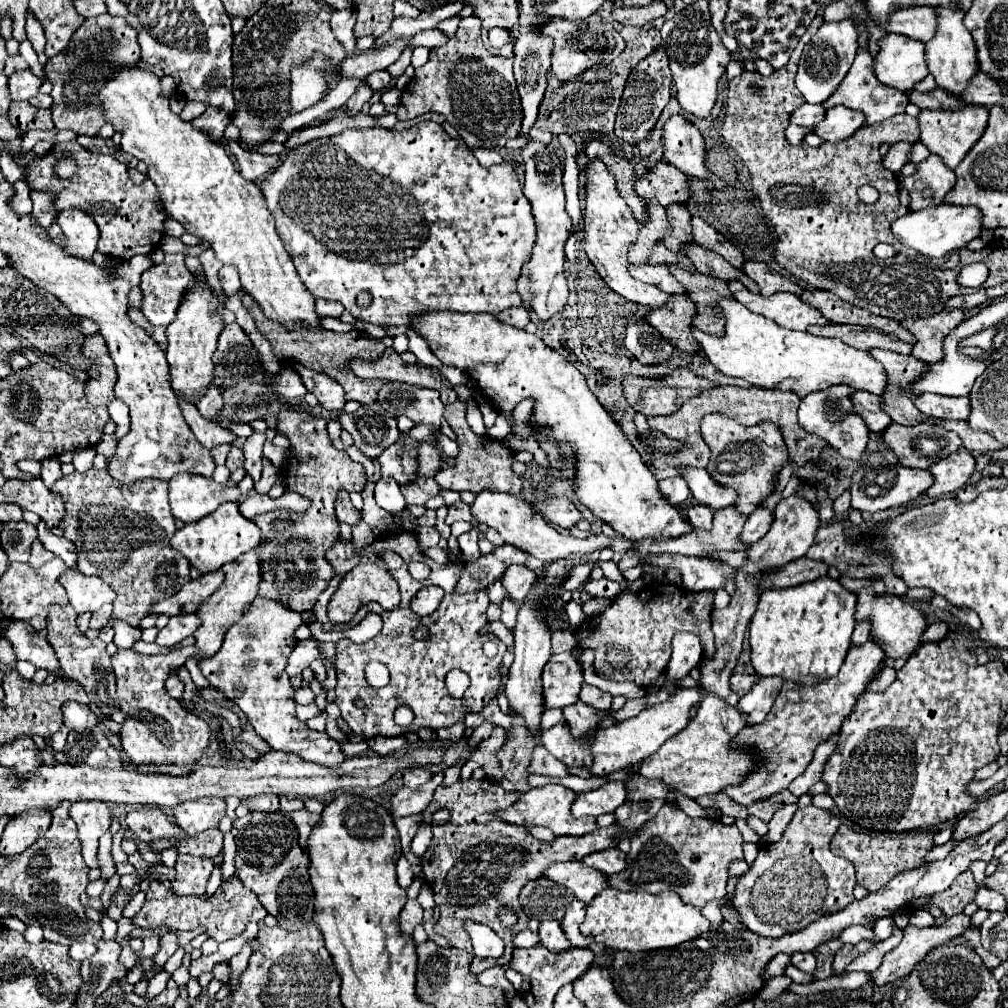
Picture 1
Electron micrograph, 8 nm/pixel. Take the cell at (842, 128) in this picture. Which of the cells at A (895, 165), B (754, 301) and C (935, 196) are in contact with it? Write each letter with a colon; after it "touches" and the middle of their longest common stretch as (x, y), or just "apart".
A: apart
B: apart
C: apart

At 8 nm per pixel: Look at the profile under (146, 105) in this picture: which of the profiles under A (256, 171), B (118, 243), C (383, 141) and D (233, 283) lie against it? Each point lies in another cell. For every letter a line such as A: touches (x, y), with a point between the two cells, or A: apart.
A: touches (236, 166)
B: touches (159, 194)
C: touches (283, 243)
D: touches (237, 271)

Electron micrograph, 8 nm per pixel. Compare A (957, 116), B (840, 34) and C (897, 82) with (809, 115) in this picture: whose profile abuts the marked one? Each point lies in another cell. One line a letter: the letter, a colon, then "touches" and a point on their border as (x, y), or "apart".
A: apart
B: touches (813, 103)
C: apart

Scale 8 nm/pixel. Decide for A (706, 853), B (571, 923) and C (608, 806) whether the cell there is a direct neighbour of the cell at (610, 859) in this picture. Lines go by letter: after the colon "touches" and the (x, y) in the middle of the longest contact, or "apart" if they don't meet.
A: touches (621, 871)
B: apart
C: apart

